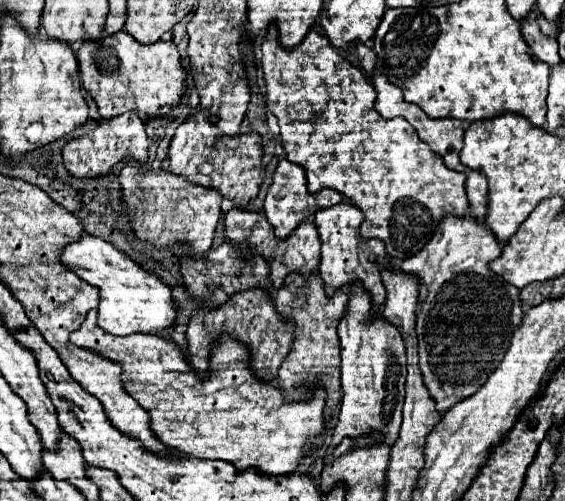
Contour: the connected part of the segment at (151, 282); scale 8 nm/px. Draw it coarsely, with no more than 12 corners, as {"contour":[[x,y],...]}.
{"contour":[[86,234],[62,262],[100,288],[116,336],[176,324],[172,288]]}

